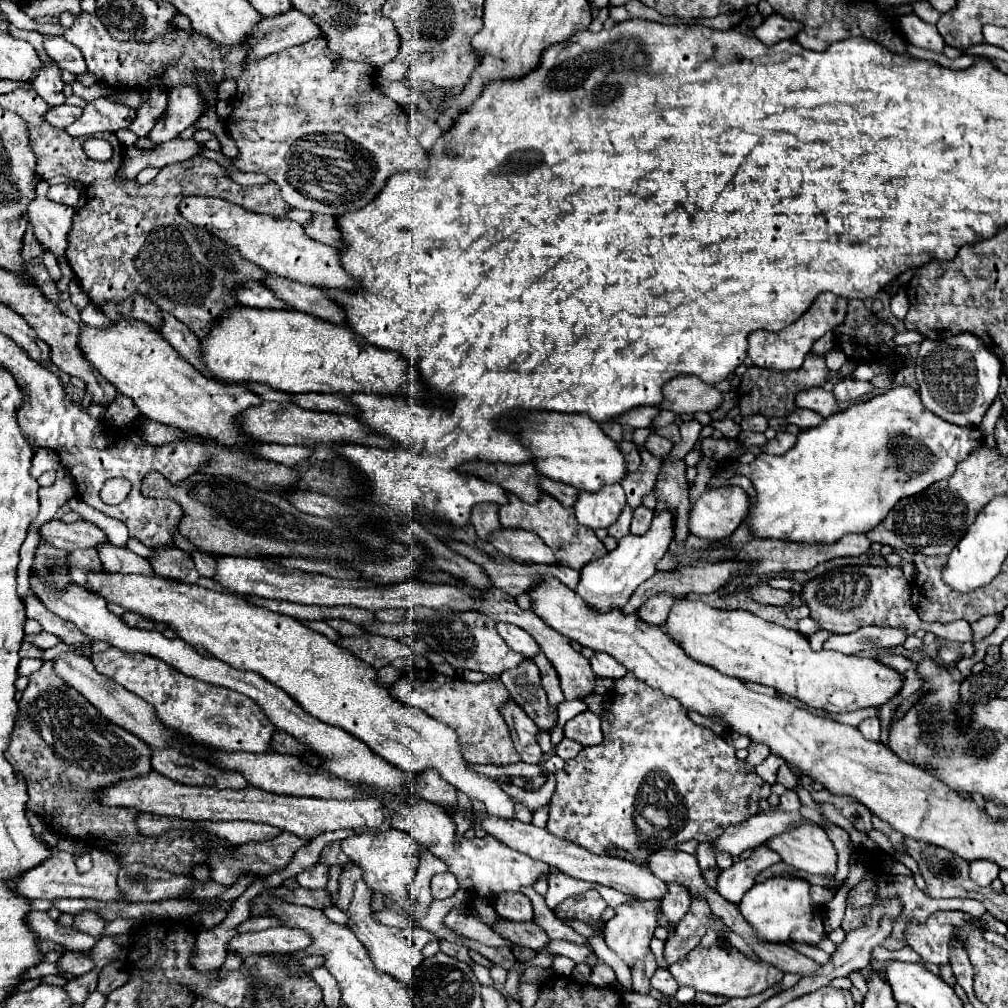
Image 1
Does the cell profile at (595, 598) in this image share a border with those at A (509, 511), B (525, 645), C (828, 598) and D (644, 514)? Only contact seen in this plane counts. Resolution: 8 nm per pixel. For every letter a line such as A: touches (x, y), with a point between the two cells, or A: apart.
A: touches (594, 560)
B: apart
C: apart
D: touches (645, 532)

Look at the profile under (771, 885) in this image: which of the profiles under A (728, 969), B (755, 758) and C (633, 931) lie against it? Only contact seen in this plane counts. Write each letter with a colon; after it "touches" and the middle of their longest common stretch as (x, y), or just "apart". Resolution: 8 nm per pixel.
A: apart
B: apart
C: apart

